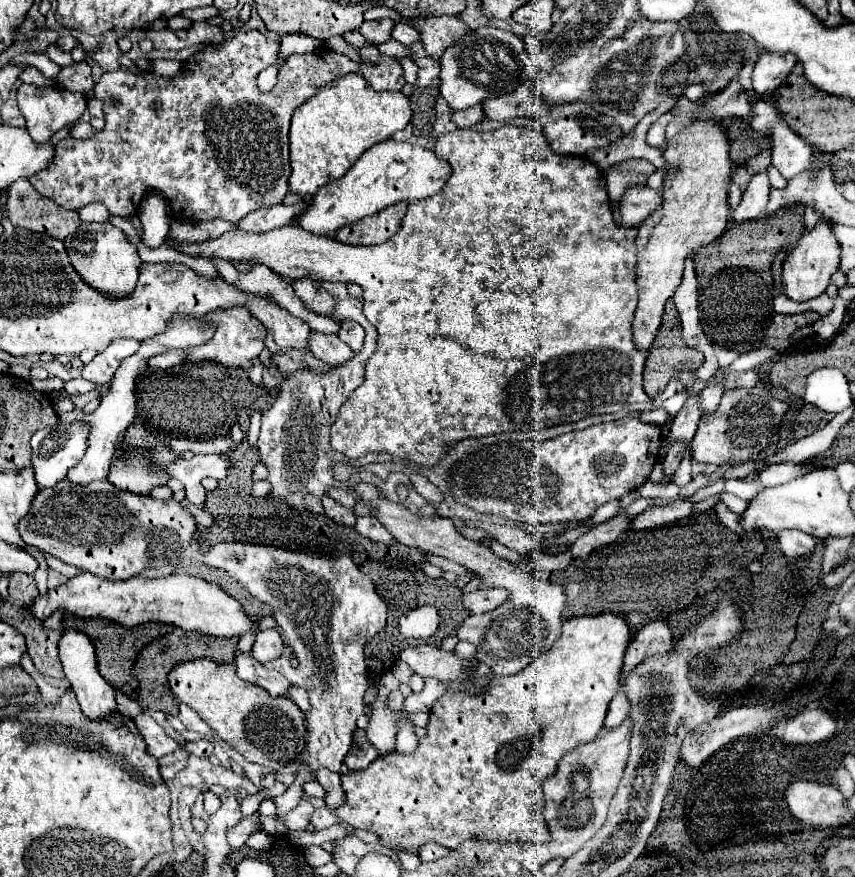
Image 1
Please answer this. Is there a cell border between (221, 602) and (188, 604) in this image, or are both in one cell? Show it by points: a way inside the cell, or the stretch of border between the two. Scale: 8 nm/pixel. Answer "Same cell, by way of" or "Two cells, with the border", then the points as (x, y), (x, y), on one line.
Same cell, by way of (204, 608)

